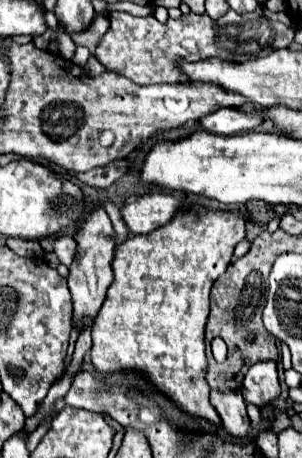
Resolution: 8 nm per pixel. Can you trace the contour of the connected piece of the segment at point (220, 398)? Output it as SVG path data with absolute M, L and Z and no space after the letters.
M210 391L210 403L222 419L222 425L234 437L246 437L250 419L246 415L246 401L240 391Z

